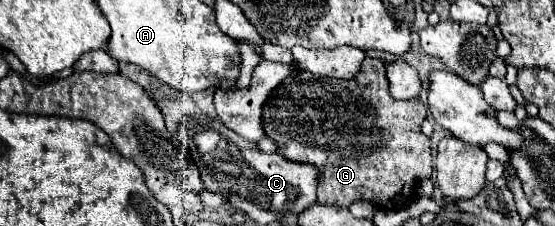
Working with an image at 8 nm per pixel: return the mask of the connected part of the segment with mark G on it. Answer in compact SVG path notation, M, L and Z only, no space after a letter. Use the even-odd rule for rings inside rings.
M365 58L363 64L361 64L361 70L357 72L355 78L351 80L339 80L339 78L317 78L317 76L287 76L281 86L277 90L273 90L271 98L263 104L263 130L269 138L275 140L277 144L277 154L293 160L293 162L309 162L309 164L315 164L321 172L323 172L323 182L321 186L317 188L317 200L319 202L325 202L325 204L331 204L331 206L351 206L353 202L357 200L367 200L367 202L373 202L375 206L379 208L403 208L407 204L407 200L415 194L415 188L417 188L417 182L421 178L429 178L431 172L433 172L433 164L431 164L431 140L427 136L421 134L421 122L425 120L427 116L427 108L425 104L419 100L419 98L413 98L413 100L395 100L391 98L389 94L389 84L387 84L387 76L385 76L385 64L377 58ZM303 82L321 82L323 88L325 88L325 98L307 98L305 94L295 94L291 92L289 88L295 86L299 88Z

